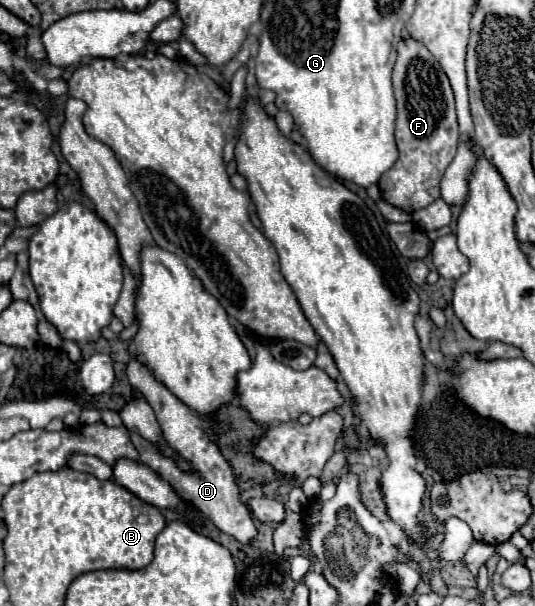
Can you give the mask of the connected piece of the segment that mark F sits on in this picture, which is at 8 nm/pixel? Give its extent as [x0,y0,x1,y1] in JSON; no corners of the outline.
[378,36,460,212]

